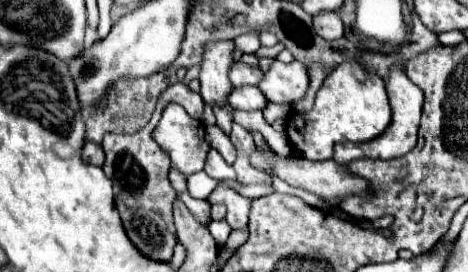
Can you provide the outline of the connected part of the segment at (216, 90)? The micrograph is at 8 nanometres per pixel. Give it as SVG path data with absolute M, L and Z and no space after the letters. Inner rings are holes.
M219 40L205 44L199 82L201 82L201 96L209 106L211 102L227 106L227 94L233 88L227 78L227 70L231 68L233 62L231 58L233 50L235 50L233 40Z

